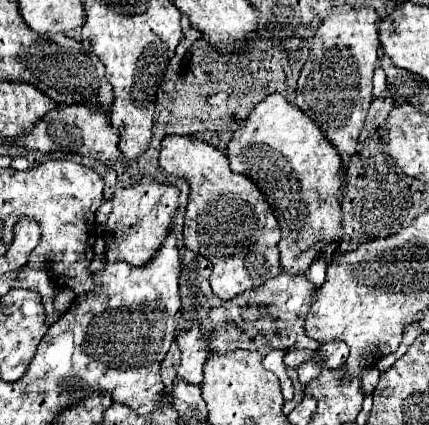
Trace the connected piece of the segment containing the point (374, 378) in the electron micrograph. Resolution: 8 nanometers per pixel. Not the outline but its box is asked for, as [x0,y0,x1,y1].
[360,367,380,395]

